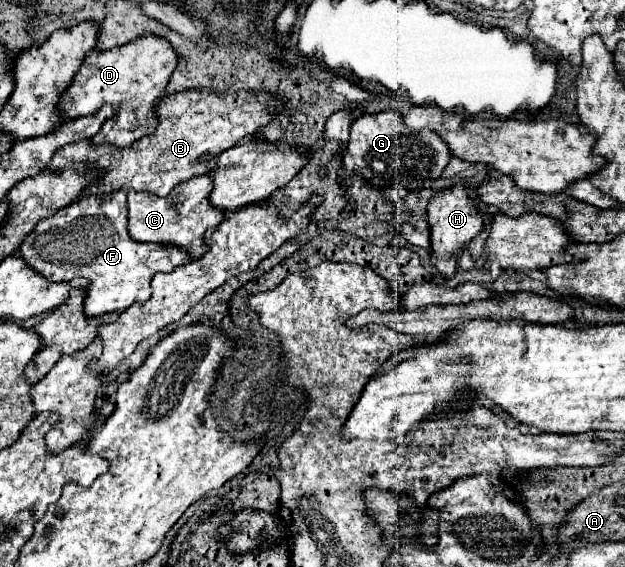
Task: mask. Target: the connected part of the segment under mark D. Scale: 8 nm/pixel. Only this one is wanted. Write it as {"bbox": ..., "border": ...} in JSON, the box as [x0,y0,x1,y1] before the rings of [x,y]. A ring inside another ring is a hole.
{"bbox":[60,35,178,147],"border":[[[142,35],[126,45],[106,49],[106,51],[90,51],[76,73],[72,85],[62,93],[60,111],[70,119],[92,115],[104,103],[114,107],[114,117],[108,119],[100,133],[92,139],[94,145],[112,143],[118,147],[128,147],[136,139],[154,133],[158,127],[158,117],[154,113],[158,101],[166,95],[166,85],[170,75],[178,67],[178,53],[176,49],[158,35]]]}

